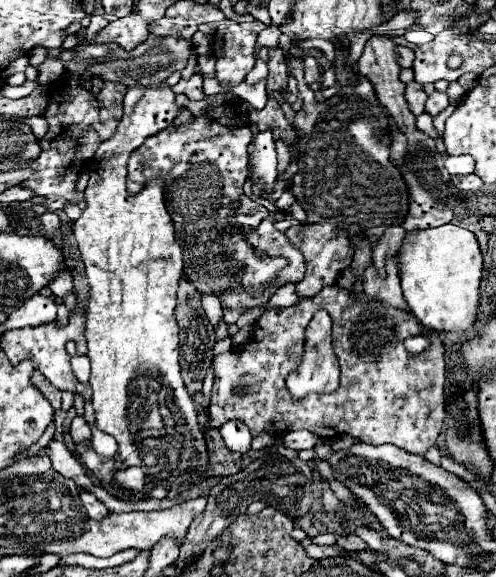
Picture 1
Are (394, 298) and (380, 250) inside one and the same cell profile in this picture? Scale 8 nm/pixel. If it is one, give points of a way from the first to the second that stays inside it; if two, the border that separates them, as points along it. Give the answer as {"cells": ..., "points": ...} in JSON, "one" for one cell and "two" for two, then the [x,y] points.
{"cells":"two","points":[[372,262],[374,263],[376,270],[379,273],[384,274],[385,259],[387,259],[387,256],[397,258]]}

